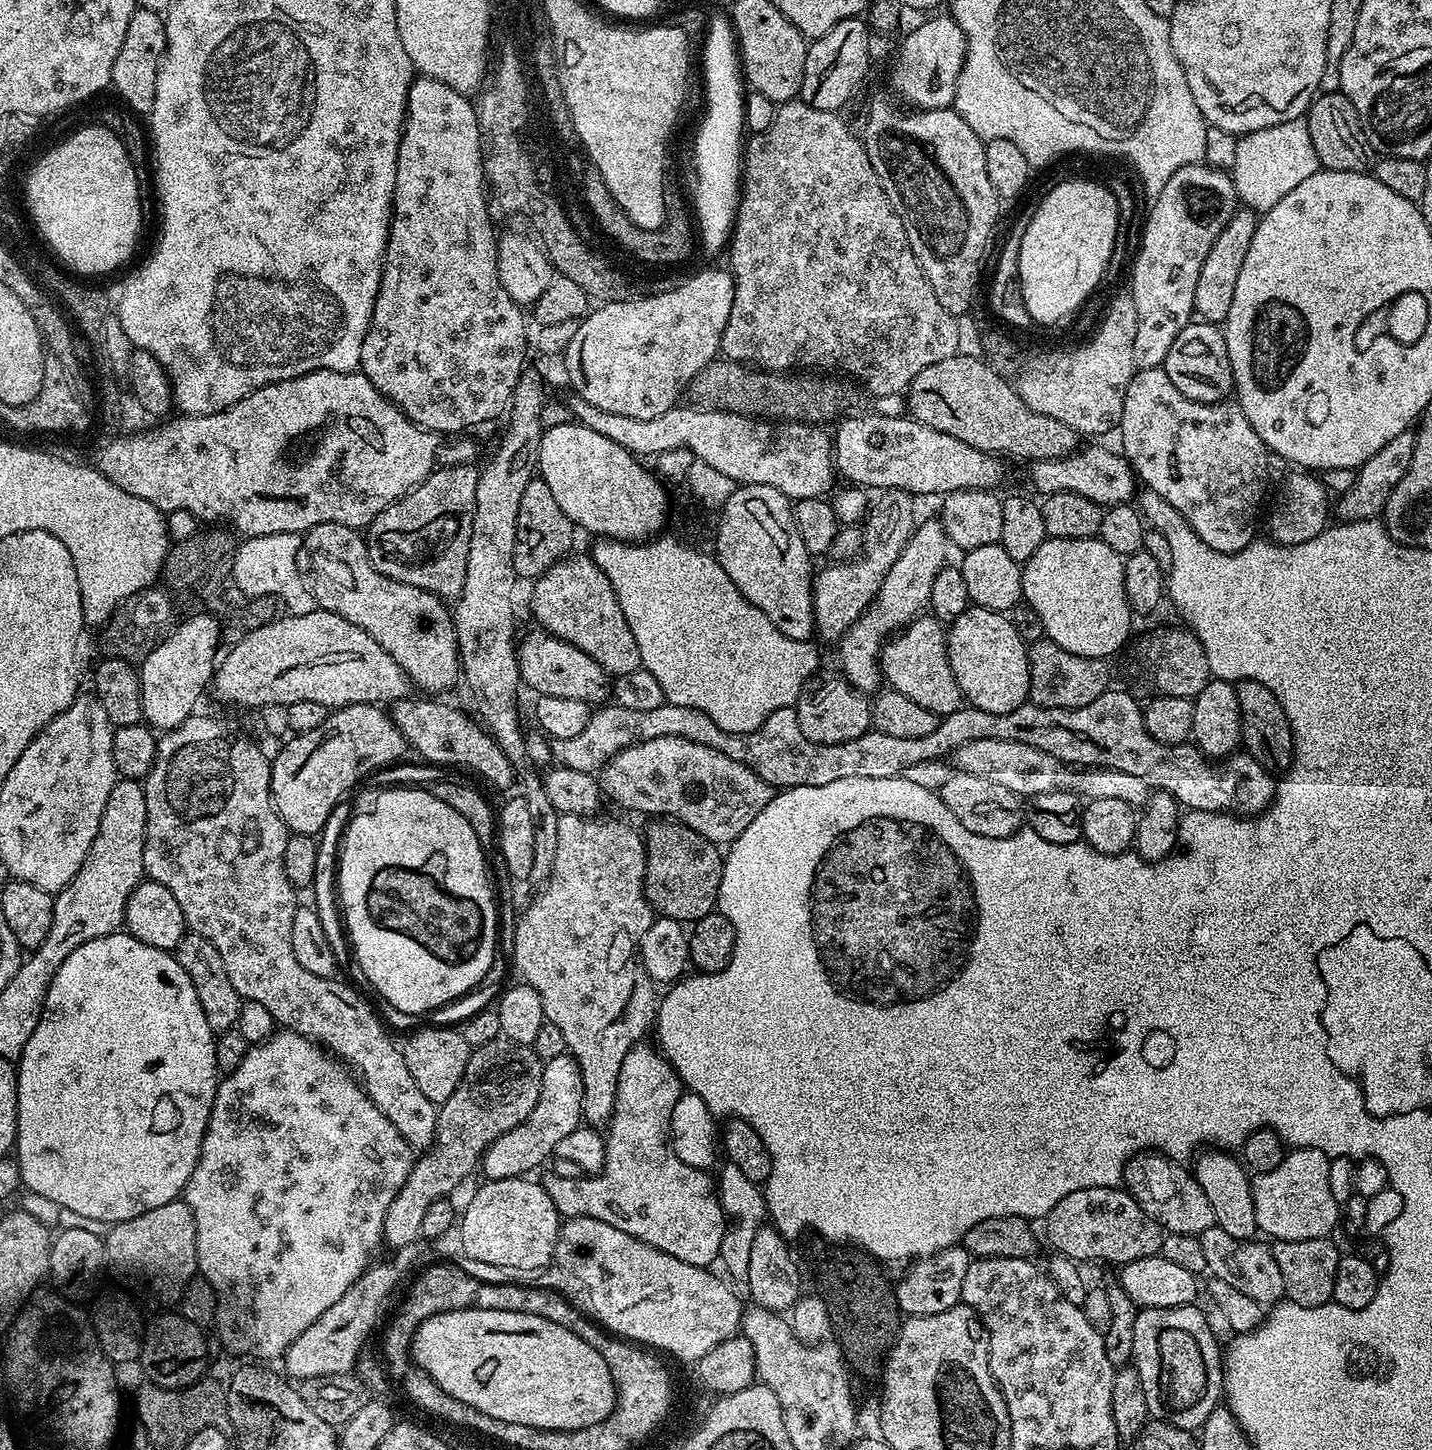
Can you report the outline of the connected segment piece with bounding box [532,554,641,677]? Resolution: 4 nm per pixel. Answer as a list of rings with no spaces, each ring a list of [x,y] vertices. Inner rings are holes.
[[[574,555],[557,560],[543,575],[535,577],[532,616],[543,631],[590,654],[590,658],[613,677],[630,674],[630,670],[641,667],[638,642],[634,642],[634,634],[630,634],[630,626],[626,626],[626,614],[622,614],[622,606],[618,606],[614,586],[610,586],[610,578],[602,574],[591,555]]]

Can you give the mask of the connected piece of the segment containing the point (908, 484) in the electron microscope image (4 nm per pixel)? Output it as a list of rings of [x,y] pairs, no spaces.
[[[907,415],[850,416],[835,425],[834,455],[839,475],[853,485],[868,490],[897,488],[921,498],[963,488],[992,490],[1004,480],[1005,461],[999,455],[966,446],[966,442],[958,442],[958,438],[950,438],[950,434],[919,424]]]

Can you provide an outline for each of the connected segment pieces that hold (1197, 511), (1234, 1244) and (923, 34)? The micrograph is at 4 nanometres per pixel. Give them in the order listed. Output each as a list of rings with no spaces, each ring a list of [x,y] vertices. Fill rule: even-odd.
[[[1163,367],[1142,368],[1132,377],[1122,406],[1118,425],[1122,455],[1132,465],[1139,483],[1154,490],[1186,518],[1186,522],[1210,546],[1219,552],[1240,552],[1253,543],[1254,536],[1248,527],[1256,520],[1256,511],[1264,500],[1264,487],[1268,484],[1268,447],[1254,434],[1254,426],[1246,422],[1240,405],[1231,399],[1218,404],[1194,402],[1170,382]]]
[[[1218,1226],[1204,1230],[1199,1238],[1208,1272],[1213,1277],[1233,1286],[1263,1306],[1273,1305],[1285,1297],[1282,1272],[1274,1261],[1271,1247],[1267,1243],[1264,1245],[1254,1238],[1251,1240],[1231,1238],[1230,1234]]]
[[[932,14],[925,20],[928,21],[918,25],[900,44],[900,53],[897,54],[896,61],[892,64],[892,88],[908,103],[905,105],[916,110],[952,108],[956,103],[956,87],[964,65],[964,55],[968,49],[968,43],[964,37],[962,26],[958,26],[958,22],[952,19],[951,15]]]

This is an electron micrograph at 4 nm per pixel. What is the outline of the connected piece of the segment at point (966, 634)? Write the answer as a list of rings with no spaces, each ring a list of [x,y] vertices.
[[[969,606],[964,613],[947,625],[946,635],[948,638],[948,657],[950,658],[950,670],[954,670],[954,678],[960,687],[960,693],[964,695],[965,701],[971,707],[978,710],[990,710],[990,714],[1010,714],[1010,710],[1018,710],[1018,706],[1022,706],[1029,699],[1028,687],[1030,686],[1030,670],[1028,669],[1028,645],[1024,643],[1022,638],[1018,638],[1018,630],[1014,630],[1014,626],[1010,626],[1007,615],[1003,612],[995,612],[994,610],[986,610],[985,608],[977,608]]]

